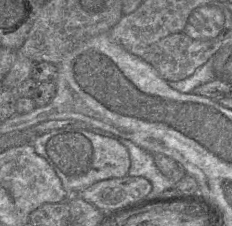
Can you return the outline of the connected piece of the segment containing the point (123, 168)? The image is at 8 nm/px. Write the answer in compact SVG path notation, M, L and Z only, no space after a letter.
M84 129L48 131L37 136L32 147L55 170L70 195L76 195L102 180L127 176L131 164L127 148L117 140Z

